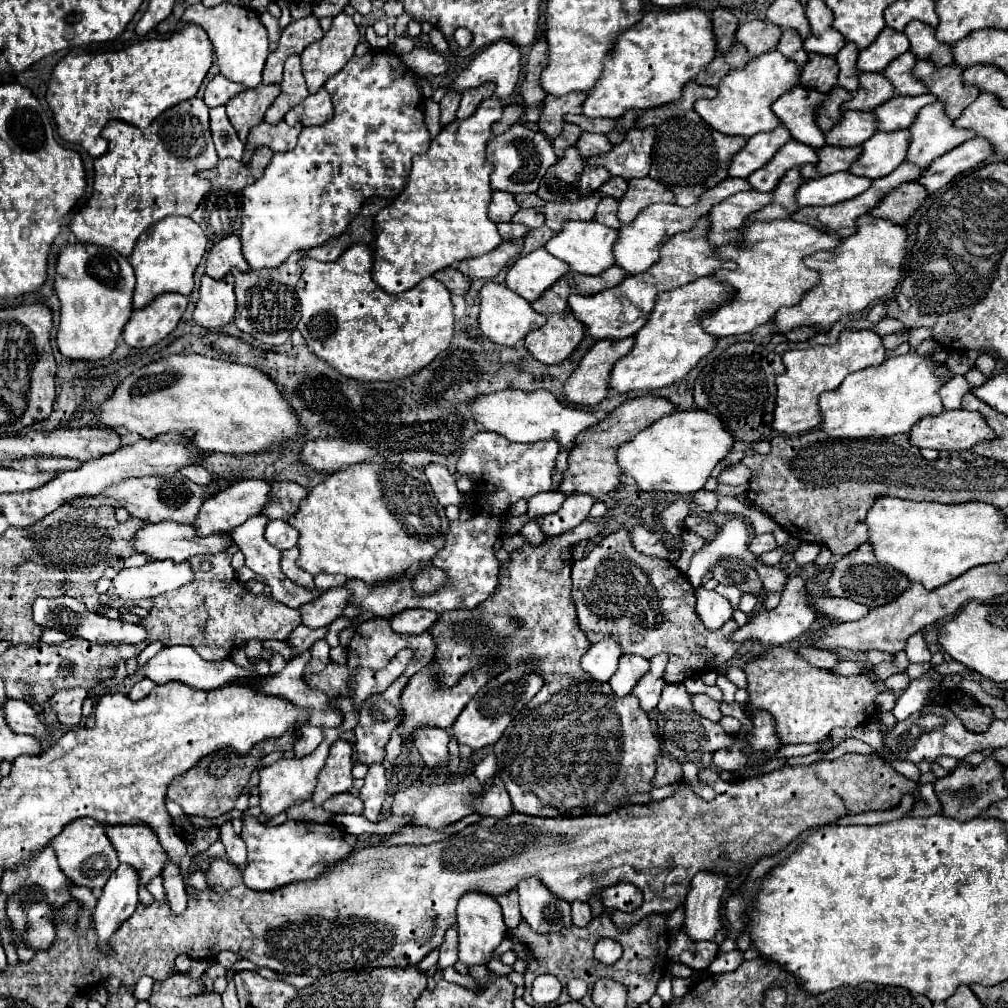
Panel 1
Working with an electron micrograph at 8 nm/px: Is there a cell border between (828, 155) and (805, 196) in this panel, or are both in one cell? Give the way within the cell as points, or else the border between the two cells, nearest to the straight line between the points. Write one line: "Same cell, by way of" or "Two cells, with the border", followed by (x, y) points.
Two cells, with the border (804, 180), (820, 178), (821, 176), (827, 176), (827, 174), (834, 174), (835, 172), (849, 171)

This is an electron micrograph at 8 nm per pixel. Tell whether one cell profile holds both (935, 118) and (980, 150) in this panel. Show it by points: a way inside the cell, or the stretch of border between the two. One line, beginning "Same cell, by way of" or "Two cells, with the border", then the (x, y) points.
Two cells, with the border (931, 164), (935, 158), (940, 158), (943, 154), (947, 154), (947, 152), (954, 150), (957, 146), (967, 142), (967, 140), (972, 140), (976, 137)

